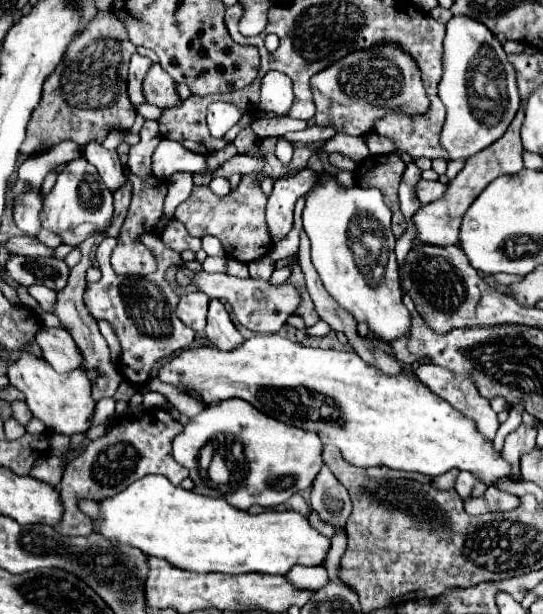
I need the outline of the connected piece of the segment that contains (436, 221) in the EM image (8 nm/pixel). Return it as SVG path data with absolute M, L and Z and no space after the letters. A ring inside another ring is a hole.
M523 107L519 109L519 113L515 115L515 119L511 121L507 133L495 141L493 145L489 145L487 149L479 151L475 157L471 157L465 167L459 171L459 175L447 185L445 197L437 199L429 205L423 205L415 215L413 215L413 223L417 229L417 235L413 239L413 245L439 245L439 247L447 247L447 245L457 245L459 241L459 227L461 227L461 219L467 213L469 205L479 197L479 193L497 177L501 175L509 175L509 173L519 173L523 169L523 145L521 145L521 137L519 137L519 129L521 129L521 121L523 121Z

